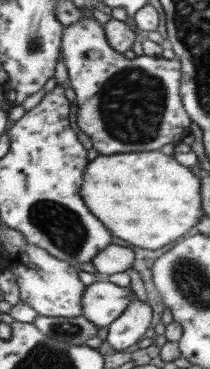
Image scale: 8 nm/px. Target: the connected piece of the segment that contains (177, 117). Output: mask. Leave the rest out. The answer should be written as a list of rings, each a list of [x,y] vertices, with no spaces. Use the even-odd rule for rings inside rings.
[[[85,16],[64,27],[61,44],[61,56],[67,68],[69,86],[76,93],[76,124],[100,154],[110,156],[120,152],[158,151],[170,142],[177,145],[189,134],[191,120],[180,96],[181,64],[178,58],[143,55],[141,59],[128,59],[110,46],[104,25]]]

